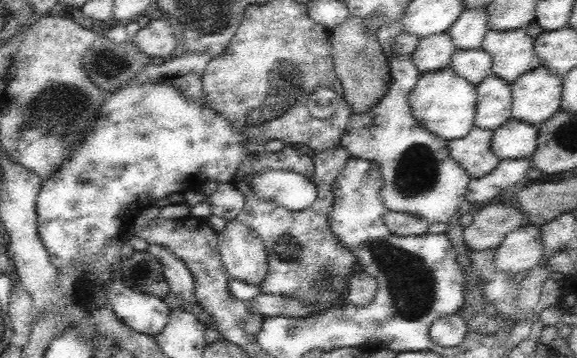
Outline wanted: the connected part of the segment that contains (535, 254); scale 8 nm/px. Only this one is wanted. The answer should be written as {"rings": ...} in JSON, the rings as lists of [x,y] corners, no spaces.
{"rings":[[[533,224],[508,233],[495,252],[494,266],[497,271],[513,276],[530,271],[546,256],[540,228]]]}

